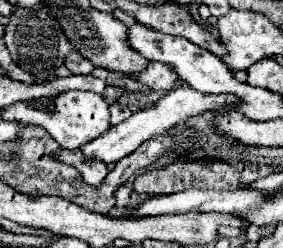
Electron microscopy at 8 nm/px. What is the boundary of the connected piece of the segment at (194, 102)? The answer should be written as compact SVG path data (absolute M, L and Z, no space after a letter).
M187 85L175 87L157 105L153 105L151 109L143 109L143 111L133 113L127 121L111 127L101 137L97 137L97 139L81 145L81 153L85 157L89 157L89 159L97 159L97 161L103 161L103 163L117 163L125 155L133 153L147 139L151 139L151 137L155 137L159 133L165 133L167 129L171 129L173 125L185 121L187 117L203 113L203 111L209 111L209 109L221 109L221 107L225 109L229 103L233 103L231 95L203 95L203 93L199 93L199 91L195 91L195 89L187 87Z

